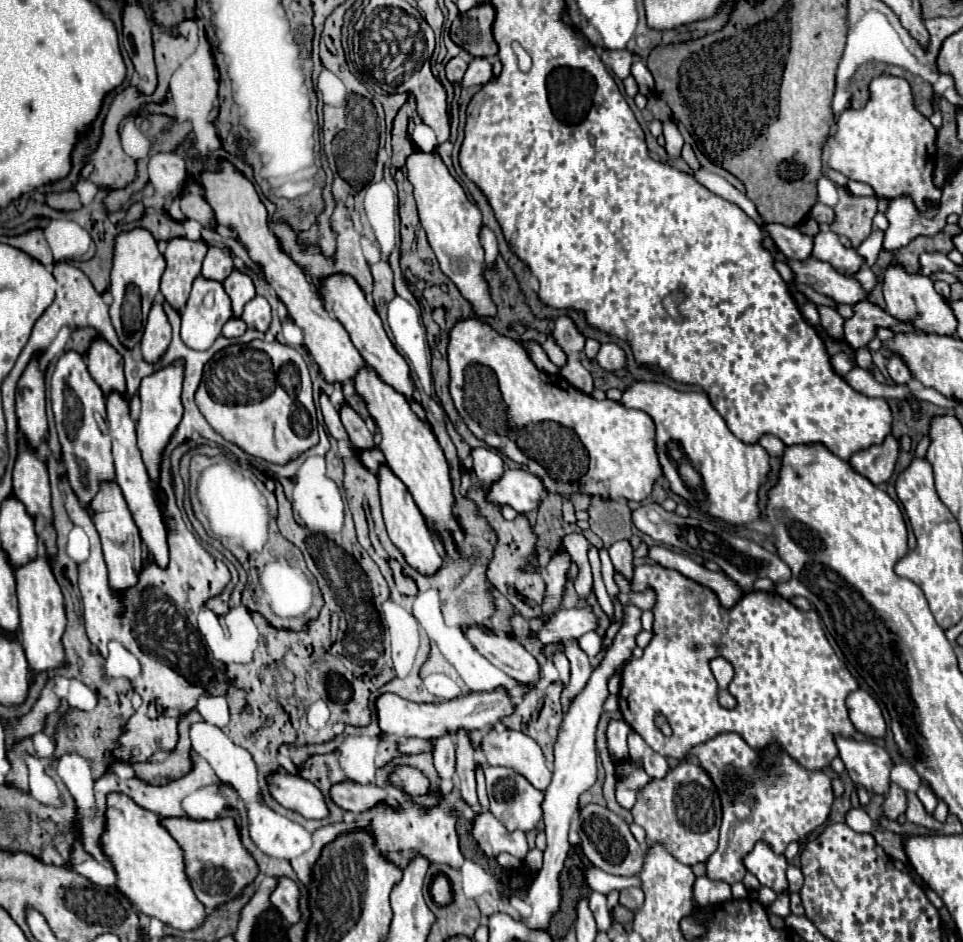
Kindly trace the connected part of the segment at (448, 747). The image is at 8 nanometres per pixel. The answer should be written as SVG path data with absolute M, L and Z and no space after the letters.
M449 734L435 740L433 760L435 760L435 770L437 770L439 778L451 780L455 774L455 744Z

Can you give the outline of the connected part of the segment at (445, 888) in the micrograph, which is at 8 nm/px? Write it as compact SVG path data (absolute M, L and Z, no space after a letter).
M437 876L435 878L435 882L431 886L431 896L441 906L447 904L447 902L451 902L451 888L449 888L449 882L447 882L445 876Z

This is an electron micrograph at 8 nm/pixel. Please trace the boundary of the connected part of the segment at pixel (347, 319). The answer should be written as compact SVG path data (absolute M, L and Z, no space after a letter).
M335 274L329 276L321 288L319 294L325 302L325 308L329 308L335 318L345 326L345 330L351 336L353 346L359 350L359 354L363 354L365 362L379 374L379 378L383 378L383 382L387 382L393 390L397 390L399 394L403 394L409 402L413 402L413 380L411 380L411 372L409 372L409 364L405 362L405 358L395 350L393 342L389 340L381 318L377 316L377 312L369 306L363 290L357 286L357 282L351 276L343 276L343 274Z

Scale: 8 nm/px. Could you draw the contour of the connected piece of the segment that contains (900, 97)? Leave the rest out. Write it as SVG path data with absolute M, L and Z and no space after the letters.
M879 74L869 82L869 100L859 110L843 110L837 120L829 168L839 170L847 180L869 184L879 198L911 196L921 212L923 200L939 200L941 190L933 184L937 130L915 108L911 86L905 78Z

